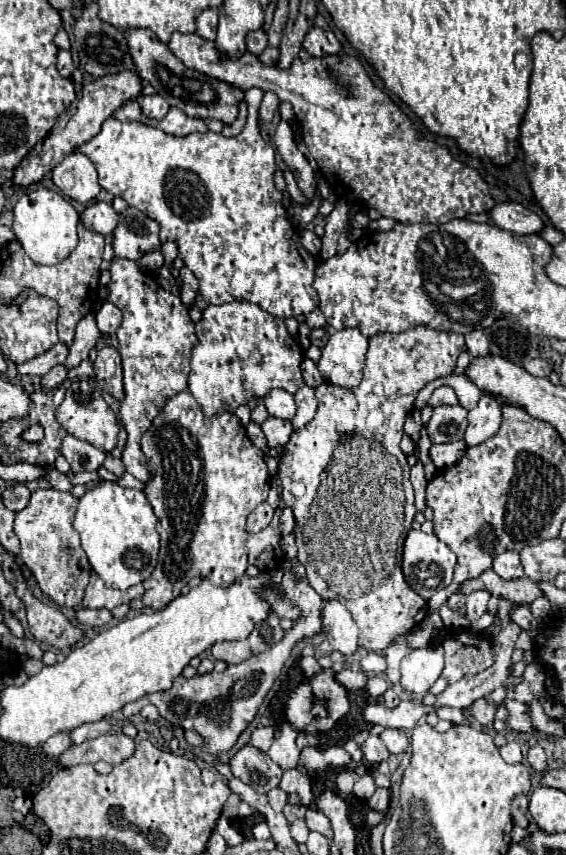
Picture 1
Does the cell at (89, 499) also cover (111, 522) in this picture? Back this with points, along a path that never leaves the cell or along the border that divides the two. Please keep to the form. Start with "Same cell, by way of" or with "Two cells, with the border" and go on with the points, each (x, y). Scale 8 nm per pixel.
Same cell, by way of (99, 515)

